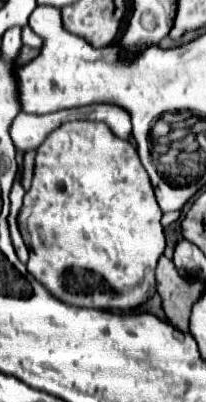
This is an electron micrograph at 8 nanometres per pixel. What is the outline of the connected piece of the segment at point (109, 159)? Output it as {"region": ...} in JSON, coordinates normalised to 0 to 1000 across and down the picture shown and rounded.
{"region":[[[340,301],[311,306],[311,316],[282,316],[252,326],[223,351],[175,371],[175,420],[165,420],[165,445],[146,475],[117,485],[117,510],[87,535],[87,565],[97,580],[126,600],[126,614],[146,624],[146,649],[136,649],[136,674],[291,749],[369,764],[466,764],[466,769],[544,769],[544,774],[631,774],[680,764],[728,734],[748,734],[748,669],[767,639],[796,629],[806,600],[796,600],[796,565],[777,555],[786,525],[757,510],[748,475],[728,460],[728,440],[699,425],[660,371],[612,351],[563,341],[524,311],[466,306],[466,301]]]}

